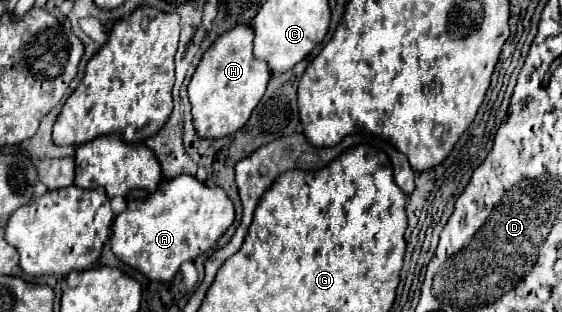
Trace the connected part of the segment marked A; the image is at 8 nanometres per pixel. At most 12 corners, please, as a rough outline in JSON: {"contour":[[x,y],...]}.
{"contour":[[163,181],[115,217],[111,249],[153,281],[235,219],[221,187]]}

